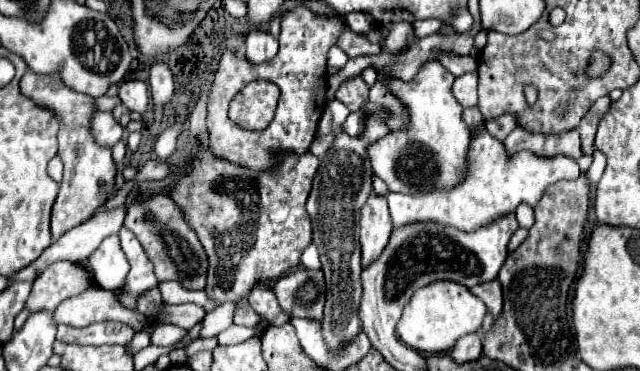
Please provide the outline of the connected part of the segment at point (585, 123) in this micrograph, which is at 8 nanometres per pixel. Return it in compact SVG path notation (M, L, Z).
M603 96L599 98L591 110L585 114L585 118L581 120L581 124L577 126L579 134L581 134L581 150L583 154L591 154L593 152L593 140L595 140L595 130L599 126L599 120L603 118L603 114L609 110L609 104L611 104L611 98L609 96Z

